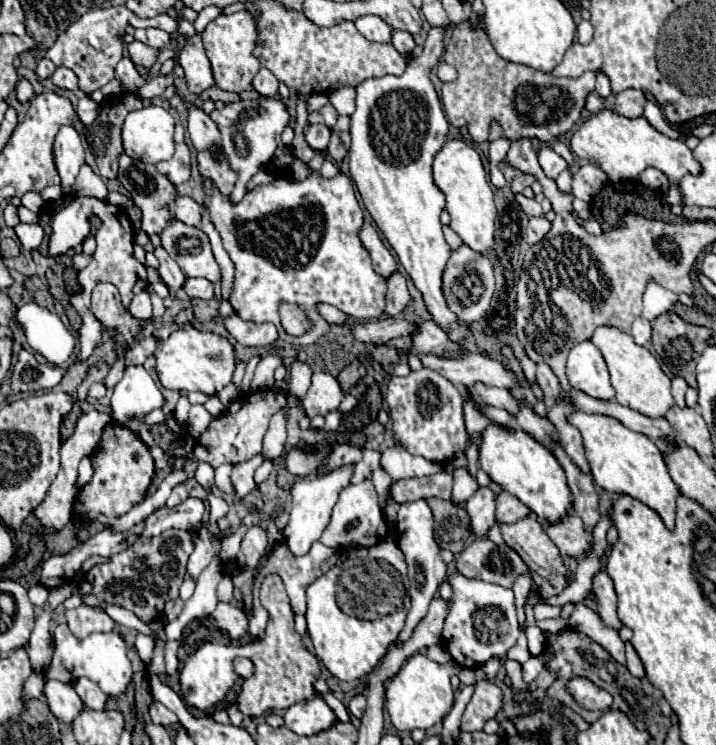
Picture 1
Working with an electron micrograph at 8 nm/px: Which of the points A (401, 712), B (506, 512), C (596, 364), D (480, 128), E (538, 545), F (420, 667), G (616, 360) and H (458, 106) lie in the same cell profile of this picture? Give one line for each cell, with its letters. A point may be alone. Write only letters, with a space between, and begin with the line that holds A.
A F
B
C
D H
E
G

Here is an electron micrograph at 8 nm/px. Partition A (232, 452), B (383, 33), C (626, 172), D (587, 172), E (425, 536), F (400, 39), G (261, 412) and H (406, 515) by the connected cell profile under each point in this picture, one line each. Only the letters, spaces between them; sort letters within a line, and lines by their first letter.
A G
B
C
D
E H
F

